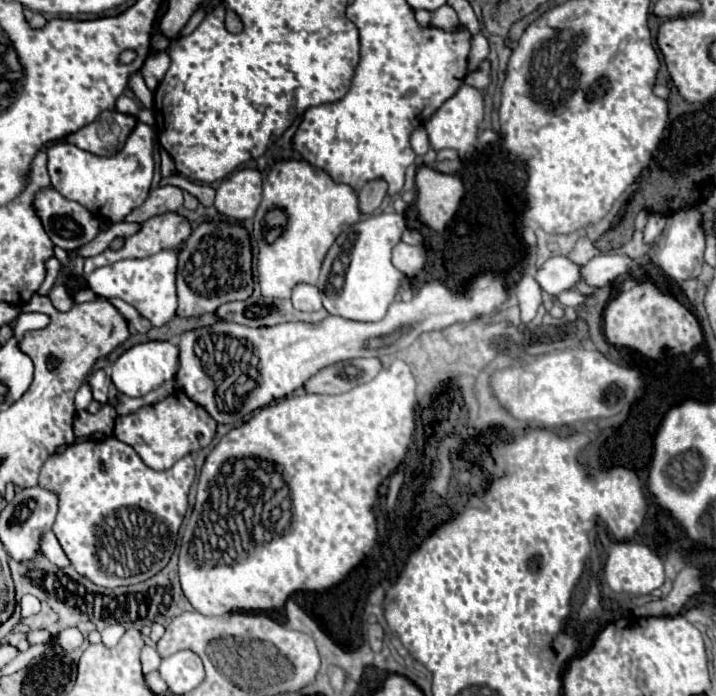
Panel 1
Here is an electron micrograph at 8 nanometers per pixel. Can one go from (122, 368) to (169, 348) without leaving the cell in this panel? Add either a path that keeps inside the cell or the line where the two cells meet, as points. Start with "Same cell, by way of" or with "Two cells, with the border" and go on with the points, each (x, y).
Same cell, by way of (122, 369), (135, 374), (139, 355)

